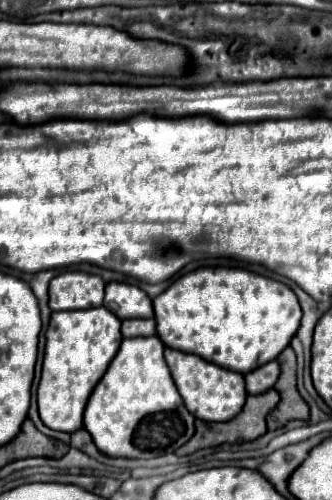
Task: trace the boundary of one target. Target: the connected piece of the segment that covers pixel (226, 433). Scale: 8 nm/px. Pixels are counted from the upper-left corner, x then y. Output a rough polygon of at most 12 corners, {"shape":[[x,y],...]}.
{"shape":[[279,393],[247,395],[227,423],[197,421],[177,455],[203,447],[253,441],[267,431],[265,417]]}

